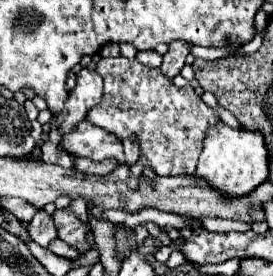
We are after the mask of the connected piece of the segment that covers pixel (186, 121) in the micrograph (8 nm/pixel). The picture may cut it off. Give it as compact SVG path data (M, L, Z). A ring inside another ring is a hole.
M121 55L101 57L97 63L97 73L105 81L103 99L99 107L93 107L87 113L87 119L105 131L111 131L121 141L131 135L137 137L141 155L131 167L133 183L147 167L155 171L155 175L163 177L193 175L209 129L221 123L217 111L203 103L191 85L175 87L173 81L163 79L159 69L141 65L137 59L127 59Z

